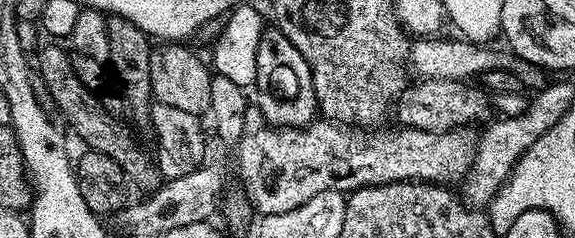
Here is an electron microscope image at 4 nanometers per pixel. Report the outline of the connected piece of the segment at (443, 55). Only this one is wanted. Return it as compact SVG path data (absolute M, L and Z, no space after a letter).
M428 36L416 37L411 44L411 53L409 55L409 70L416 79L436 78L437 80L445 80L446 78L454 78L456 80L471 80L476 76L481 76L490 70L512 70L518 78L523 82L524 87L539 88L544 85L544 71L540 67L529 64L525 60L521 60L515 54L503 50L491 50L490 45L476 45L474 42L466 40L458 40L454 42L451 38L443 38L444 36Z

